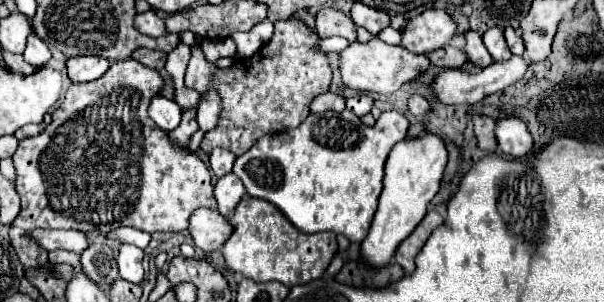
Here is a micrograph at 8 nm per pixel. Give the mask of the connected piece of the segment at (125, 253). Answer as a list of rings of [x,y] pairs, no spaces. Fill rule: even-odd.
[[[121,245],[119,247],[119,257],[117,257],[117,265],[119,265],[119,277],[129,281],[129,283],[135,283],[139,285],[143,281],[143,251],[133,247],[133,245]]]

